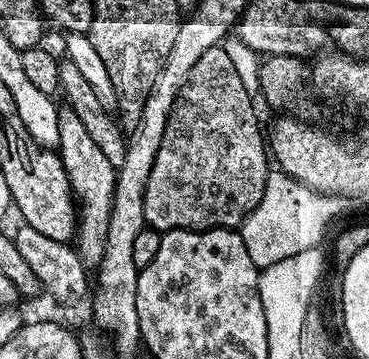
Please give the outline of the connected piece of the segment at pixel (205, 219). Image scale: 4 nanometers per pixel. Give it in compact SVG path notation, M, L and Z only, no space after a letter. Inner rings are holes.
M216 47L205 51L201 59L197 59L197 64L193 71L189 71L189 79L185 79L185 87L175 100L175 106L171 112L171 119L165 127L165 135L161 139L161 147L157 151L157 159L153 163L153 171L149 171L149 183L145 187L145 219L150 228L156 229L161 234L168 233L170 229L194 229L202 231L204 229L233 229L238 230L248 215L261 203L262 196L265 195L267 175L269 165L269 149L265 144L265 133L259 130L259 117L255 114L256 102L245 91L245 86L241 84L241 79L233 67L233 59L229 59L226 48Z

